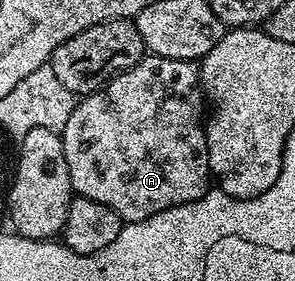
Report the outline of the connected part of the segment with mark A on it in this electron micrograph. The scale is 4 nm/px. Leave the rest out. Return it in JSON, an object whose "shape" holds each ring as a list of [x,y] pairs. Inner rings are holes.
{"shape":[[[143,56],[136,67],[116,75],[96,92],[85,94],[77,102],[60,136],[71,190],[77,196],[96,199],[96,203],[112,207],[123,223],[143,221],[168,207],[192,203],[211,188],[202,74],[195,62]]]}

